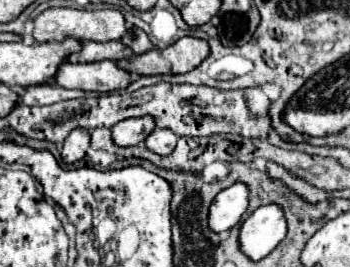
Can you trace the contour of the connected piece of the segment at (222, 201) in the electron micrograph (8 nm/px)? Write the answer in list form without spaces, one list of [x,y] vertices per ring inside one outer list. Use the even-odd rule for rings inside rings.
[[[235,183],[223,189],[211,203],[209,217],[207,217],[209,229],[215,233],[225,233],[231,227],[235,227],[247,209],[247,203],[249,203],[247,197],[249,197],[249,191],[243,183]]]

